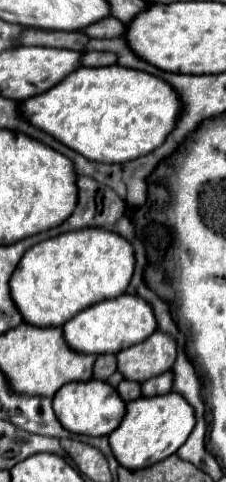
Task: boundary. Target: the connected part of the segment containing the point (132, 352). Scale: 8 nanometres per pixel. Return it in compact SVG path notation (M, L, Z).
M156 331L146 341L132 345L116 355L118 371L124 379L144 383L162 371L172 369L176 359L176 343L166 333Z

